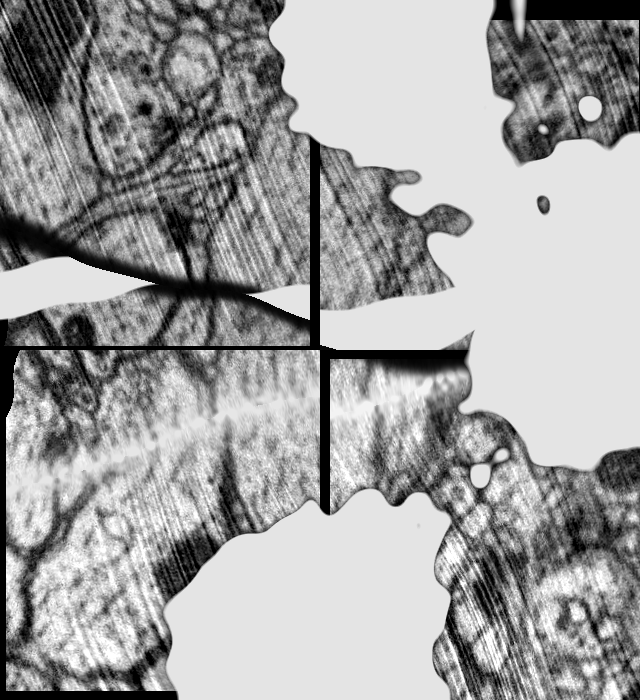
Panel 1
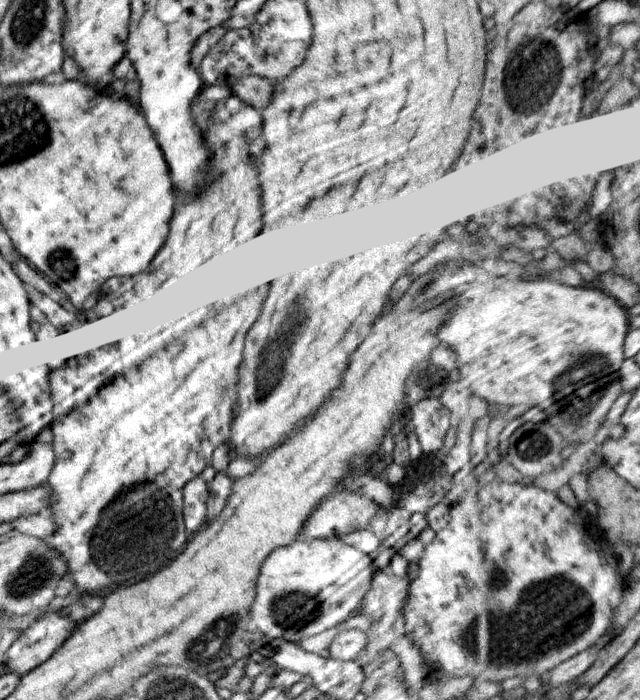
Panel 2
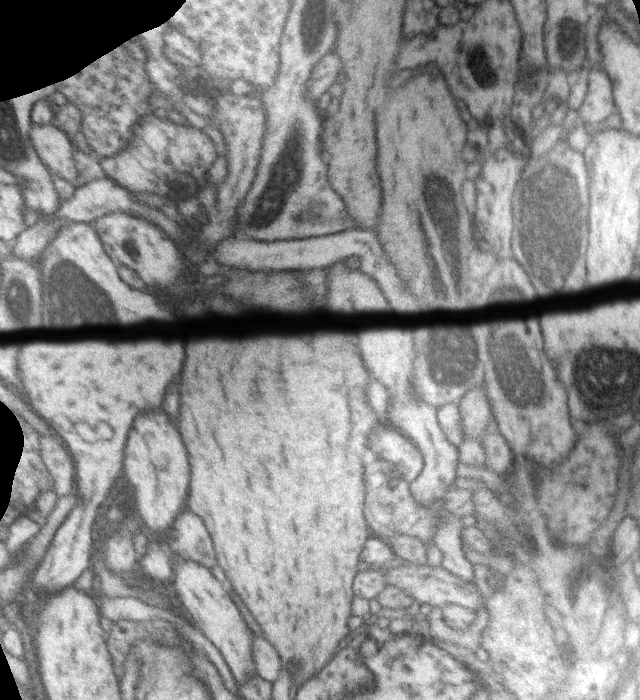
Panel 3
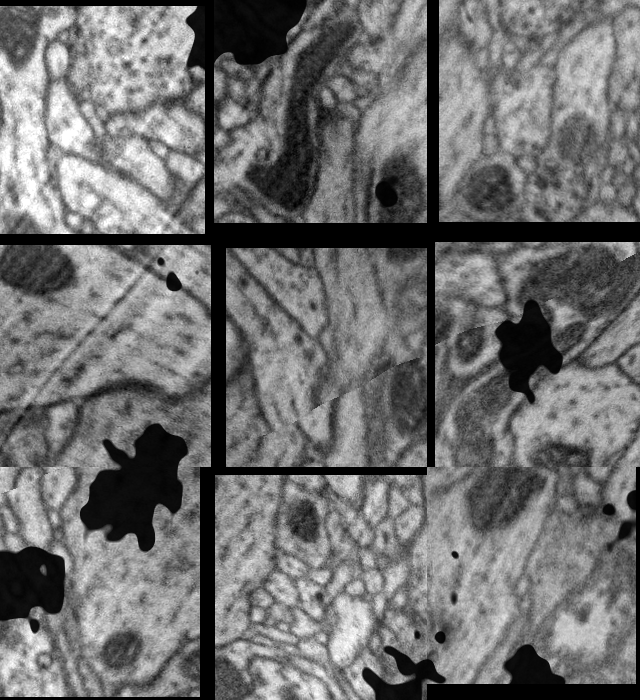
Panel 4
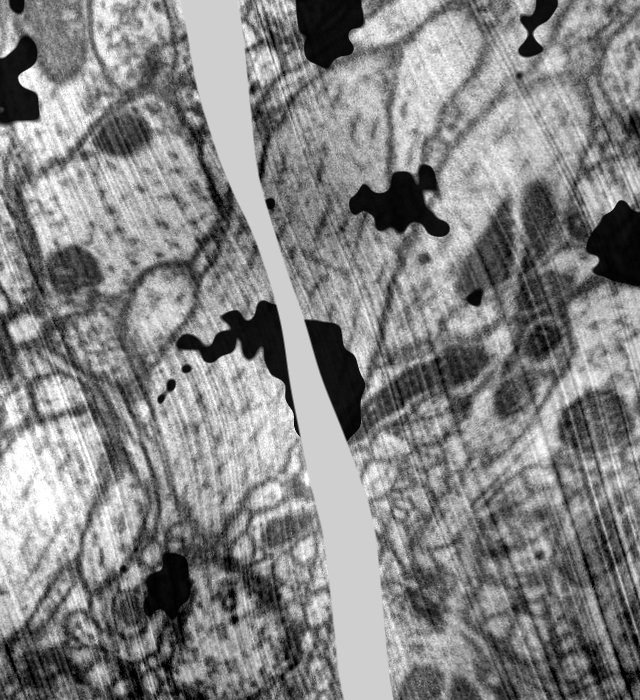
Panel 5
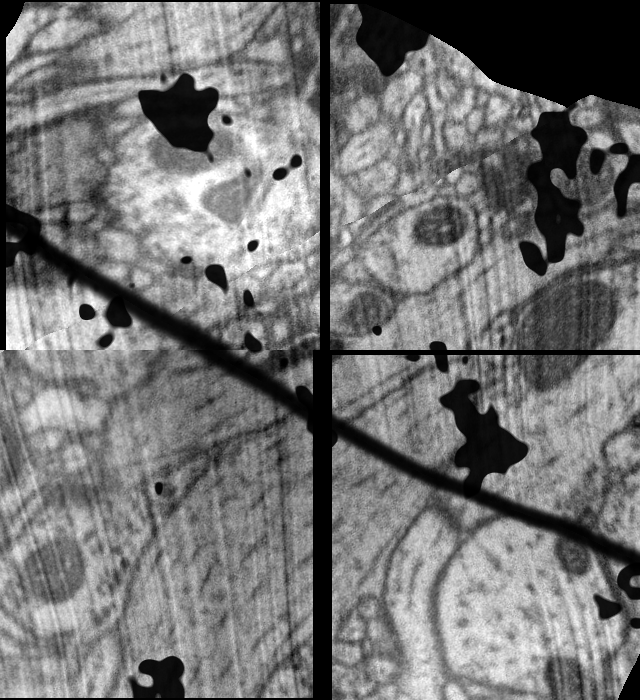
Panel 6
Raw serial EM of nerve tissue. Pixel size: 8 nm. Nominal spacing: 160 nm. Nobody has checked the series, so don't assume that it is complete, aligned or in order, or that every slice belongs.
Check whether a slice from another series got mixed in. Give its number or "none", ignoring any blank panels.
none

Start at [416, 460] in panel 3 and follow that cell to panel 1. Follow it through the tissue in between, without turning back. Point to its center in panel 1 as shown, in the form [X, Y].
[482, 516]

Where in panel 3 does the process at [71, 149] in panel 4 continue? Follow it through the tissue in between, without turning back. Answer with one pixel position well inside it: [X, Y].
[52, 146]

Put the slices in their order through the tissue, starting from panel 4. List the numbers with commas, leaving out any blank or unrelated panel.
4, 3, 5, 1, 6, 2

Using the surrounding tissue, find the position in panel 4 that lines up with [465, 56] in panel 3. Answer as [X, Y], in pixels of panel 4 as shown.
[505, 97]

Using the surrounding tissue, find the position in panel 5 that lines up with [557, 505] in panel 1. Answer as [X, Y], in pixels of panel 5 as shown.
[514, 453]

